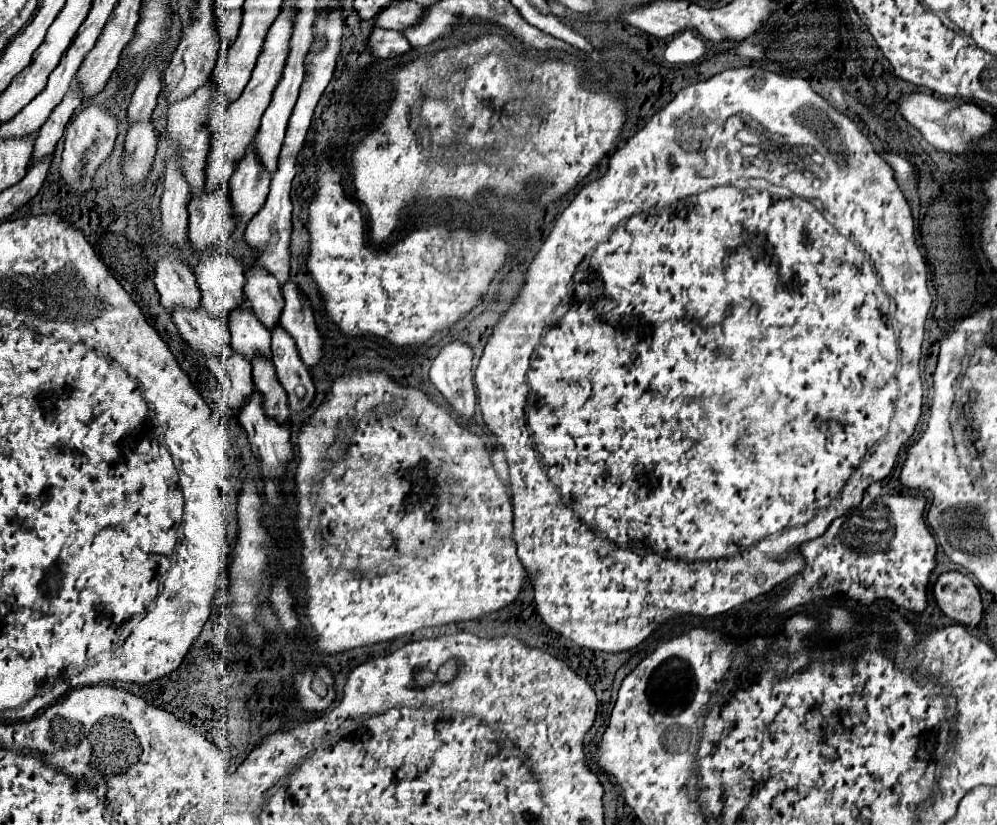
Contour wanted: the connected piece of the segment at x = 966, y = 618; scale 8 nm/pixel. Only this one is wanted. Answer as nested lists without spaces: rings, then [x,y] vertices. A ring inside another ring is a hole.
[[[943,571],[933,585],[933,597],[949,619],[967,627],[975,627],[981,621],[981,595],[967,575],[959,571]]]

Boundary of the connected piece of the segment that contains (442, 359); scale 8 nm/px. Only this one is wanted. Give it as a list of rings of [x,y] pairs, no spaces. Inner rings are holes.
[[[451,341],[441,347],[431,365],[431,383],[443,393],[463,421],[475,413],[477,395],[473,385],[473,349],[465,341]]]

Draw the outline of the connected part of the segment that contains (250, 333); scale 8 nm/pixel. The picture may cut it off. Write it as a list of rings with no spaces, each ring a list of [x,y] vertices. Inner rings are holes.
[[[247,303],[237,305],[233,313],[229,313],[229,329],[231,329],[231,347],[239,353],[245,353],[247,359],[253,357],[253,353],[265,353],[271,355],[269,343],[271,333],[257,321],[255,313]]]

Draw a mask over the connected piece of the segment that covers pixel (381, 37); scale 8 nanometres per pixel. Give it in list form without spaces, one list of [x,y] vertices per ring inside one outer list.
[[[373,29],[365,39],[365,45],[369,47],[371,55],[379,59],[403,55],[411,49],[409,41],[403,37],[401,31],[387,31],[387,29]]]

